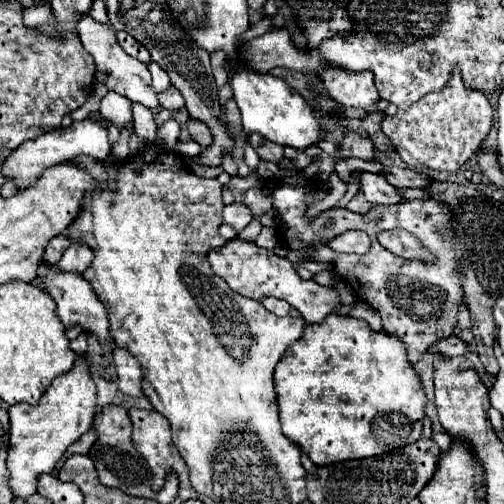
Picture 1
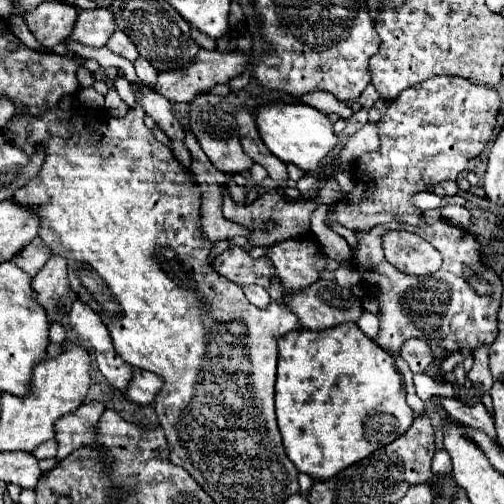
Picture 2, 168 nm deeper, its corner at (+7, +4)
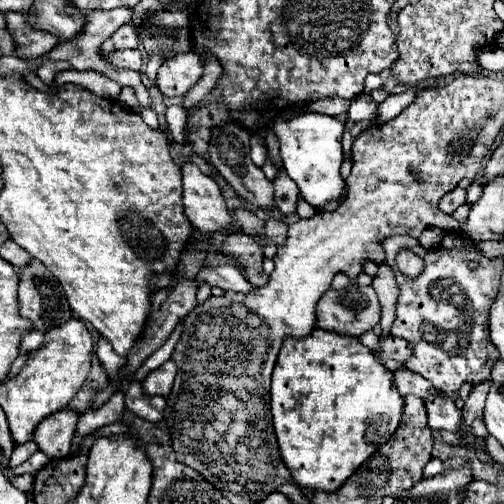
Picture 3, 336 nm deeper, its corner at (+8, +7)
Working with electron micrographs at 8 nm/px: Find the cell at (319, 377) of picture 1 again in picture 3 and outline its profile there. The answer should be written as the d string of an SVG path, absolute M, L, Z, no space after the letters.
M314 328L312 334L304 338L284 338L276 368L272 372L270 394L272 422L282 460L288 466L294 482L306 490L334 492L340 488L340 484L366 458L370 458L384 442L388 442L404 414L404 400L394 390L394 372L390 372L380 358L360 342L360 338L320 328Z

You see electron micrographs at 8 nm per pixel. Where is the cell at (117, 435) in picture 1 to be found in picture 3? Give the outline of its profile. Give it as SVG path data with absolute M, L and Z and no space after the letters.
M64 408L60 412L54 412L46 420L42 420L40 426L36 426L34 442L50 460L68 456L70 444L76 436L78 418L80 418L80 412Z

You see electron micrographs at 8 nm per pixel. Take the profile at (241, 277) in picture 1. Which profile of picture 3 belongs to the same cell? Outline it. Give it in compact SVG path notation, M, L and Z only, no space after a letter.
M350 286L350 290L334 290L328 288L316 306L316 326L322 330L332 330L340 334L360 336L372 330L380 320L380 304L372 286Z

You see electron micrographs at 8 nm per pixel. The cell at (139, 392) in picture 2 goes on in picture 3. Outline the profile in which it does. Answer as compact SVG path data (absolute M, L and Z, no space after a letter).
M168 360L142 380L142 388L148 396L168 396L174 376L176 376L176 364Z

